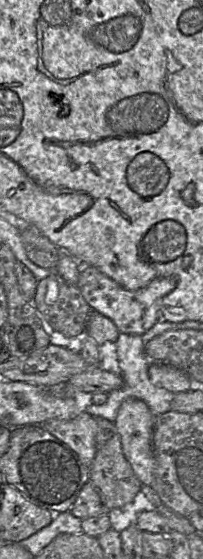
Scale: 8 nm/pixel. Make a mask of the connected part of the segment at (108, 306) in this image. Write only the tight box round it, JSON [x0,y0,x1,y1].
[77,265,177,336]

